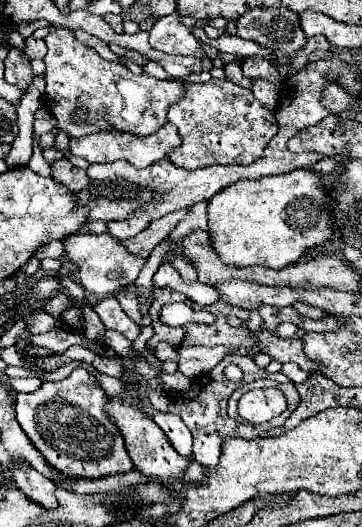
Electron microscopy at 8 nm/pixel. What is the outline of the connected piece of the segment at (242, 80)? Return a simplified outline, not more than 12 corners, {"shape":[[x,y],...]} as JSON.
{"shape":[[241,62],[225,64],[225,78],[237,86],[251,88],[253,78],[243,76]]}

